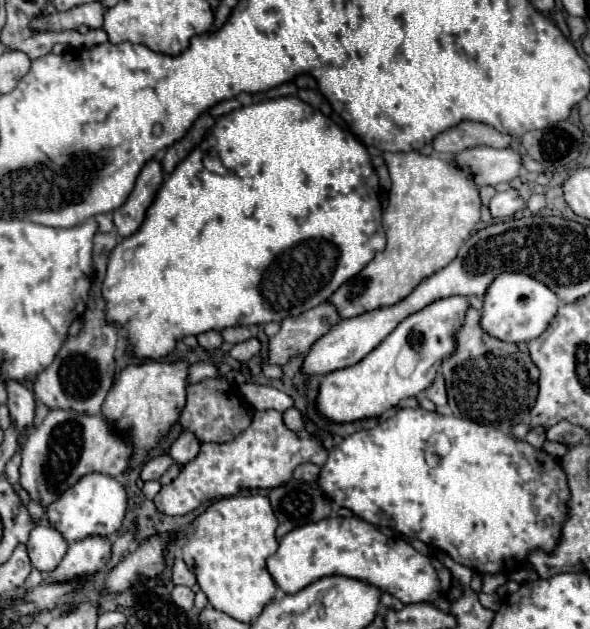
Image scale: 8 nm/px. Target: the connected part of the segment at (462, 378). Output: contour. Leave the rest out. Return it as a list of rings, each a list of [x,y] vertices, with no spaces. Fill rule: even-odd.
[[[469,308],[463,330],[457,332],[455,354],[441,366],[449,394],[449,408],[453,416],[509,432],[529,416],[535,404],[539,370],[529,354],[519,352],[515,344],[487,334],[481,328],[479,318],[481,314],[475,308]]]

